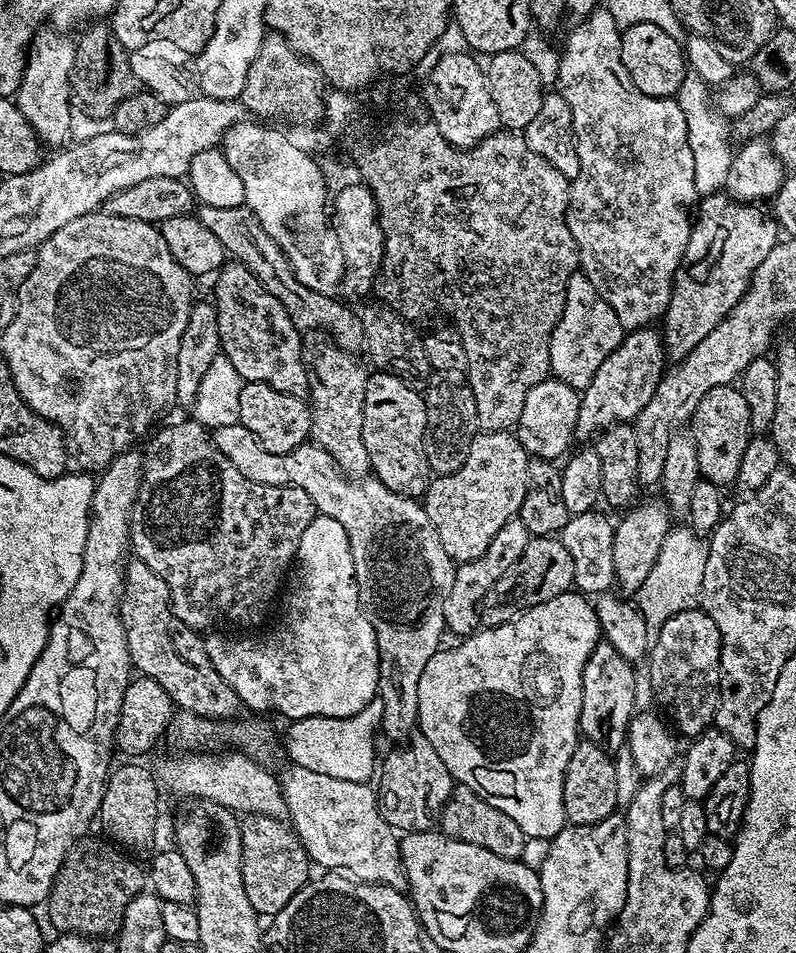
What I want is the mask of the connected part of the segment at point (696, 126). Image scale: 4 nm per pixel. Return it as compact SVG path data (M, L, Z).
M685 75L676 99L686 117L687 138L690 141L690 150L693 151L694 157L696 193L701 197L715 195L723 189L726 175L729 173L730 162L734 155L729 121L723 113L713 110L710 103L709 87L694 75Z

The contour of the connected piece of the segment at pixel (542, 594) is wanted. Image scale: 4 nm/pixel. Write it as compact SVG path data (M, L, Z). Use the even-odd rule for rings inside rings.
M533 536L529 539L526 550L522 550L522 558L486 590L480 603L480 622L485 628L497 628L510 622L513 616L520 615L527 608L538 606L542 602L550 602L550 598L558 598L558 594L569 591L573 587L574 564L570 562L570 550L556 536Z

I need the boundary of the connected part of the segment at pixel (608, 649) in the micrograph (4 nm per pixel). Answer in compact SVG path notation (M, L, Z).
M598 643L590 654L582 674L582 710L580 711L581 737L615 754L625 747L628 738L628 724L637 711L636 685L637 669L633 661L622 658L614 646Z

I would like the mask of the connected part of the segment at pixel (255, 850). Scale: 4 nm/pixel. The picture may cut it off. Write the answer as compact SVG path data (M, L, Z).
M253 812L240 820L242 838L242 882L246 886L246 898L254 906L257 917L271 918L280 913L302 890L310 879L308 851L285 821Z

